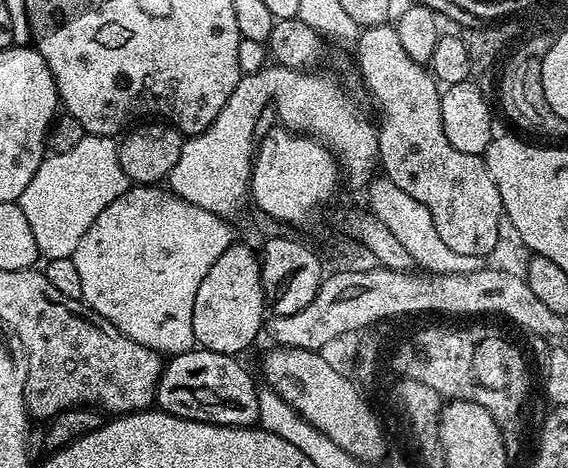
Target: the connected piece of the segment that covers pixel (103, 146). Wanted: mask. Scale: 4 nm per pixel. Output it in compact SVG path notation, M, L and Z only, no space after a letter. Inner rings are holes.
M115 137L82 140L74 148L49 153L34 172L34 180L26 184L19 206L34 232L40 258L71 258L78 240L86 236L86 228L94 224L98 212L122 196L129 188L126 172L122 172L120 147Z

